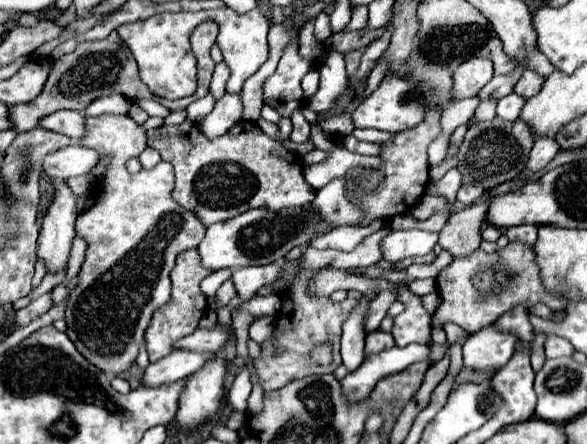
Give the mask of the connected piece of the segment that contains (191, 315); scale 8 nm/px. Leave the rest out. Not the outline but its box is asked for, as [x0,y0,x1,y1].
[144,249,212,363]

